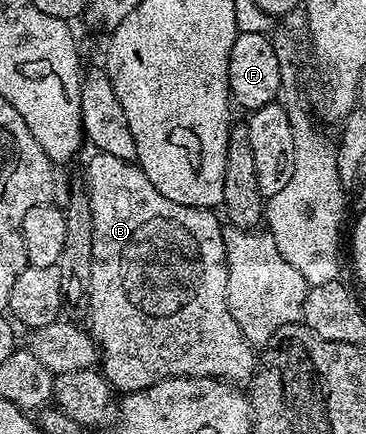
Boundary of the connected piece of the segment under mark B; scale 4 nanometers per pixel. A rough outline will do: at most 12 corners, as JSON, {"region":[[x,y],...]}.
{"region":[[94,151],[87,328],[121,394],[252,381],[212,208]]}

